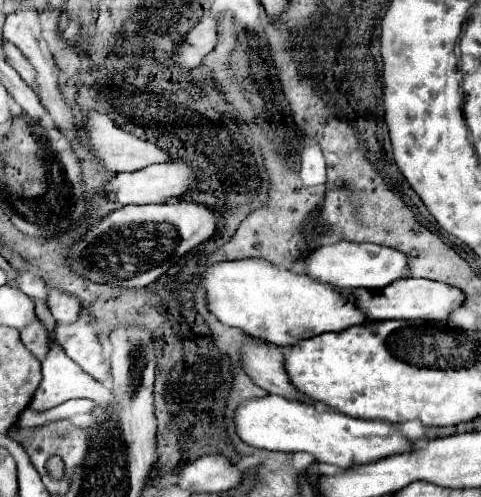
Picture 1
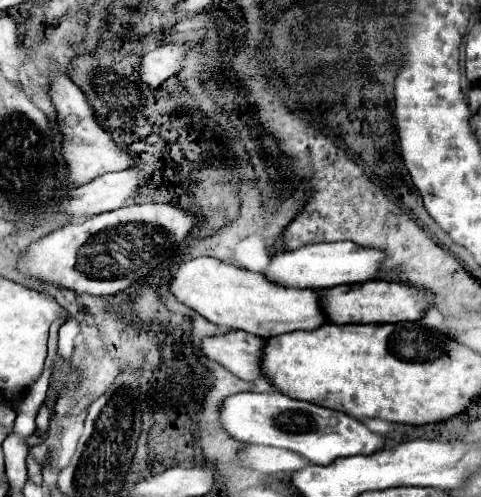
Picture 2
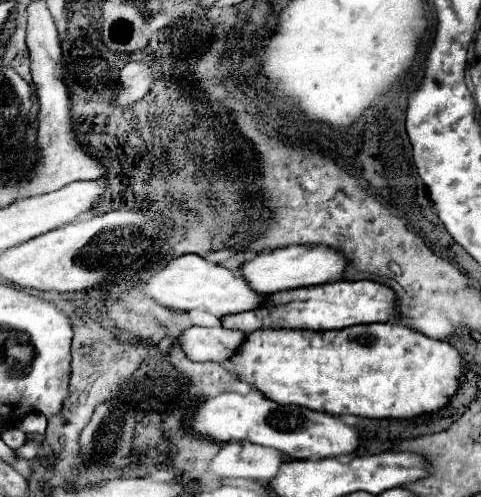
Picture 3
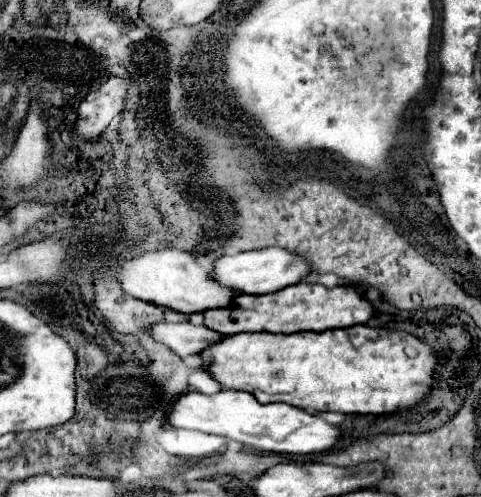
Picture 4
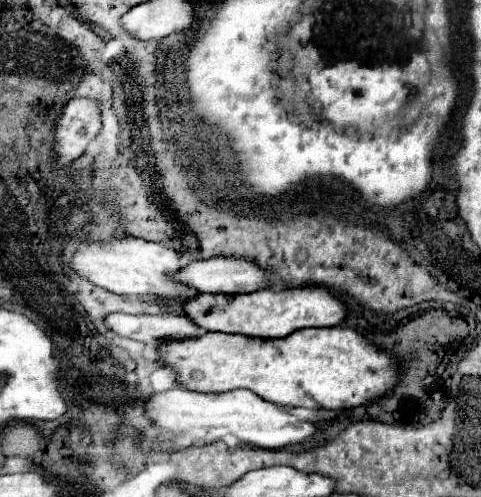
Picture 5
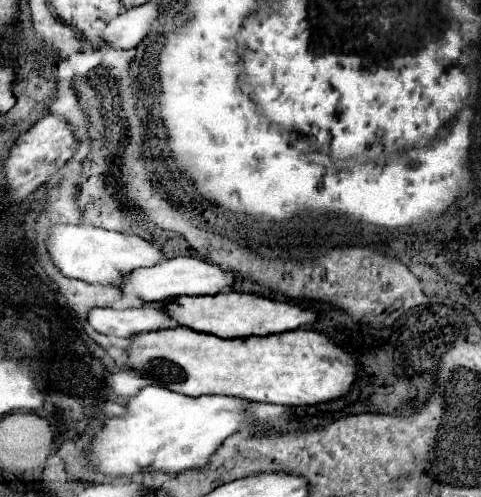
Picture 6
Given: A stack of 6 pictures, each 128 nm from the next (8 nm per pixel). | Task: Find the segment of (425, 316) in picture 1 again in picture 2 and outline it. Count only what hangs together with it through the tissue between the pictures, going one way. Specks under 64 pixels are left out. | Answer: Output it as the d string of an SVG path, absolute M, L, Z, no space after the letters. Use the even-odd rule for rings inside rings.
M368 280L360 284L346 284L318 290L318 304L326 316L328 324L396 324L396 322L416 322L422 318L424 294L418 288L408 288L396 282Z

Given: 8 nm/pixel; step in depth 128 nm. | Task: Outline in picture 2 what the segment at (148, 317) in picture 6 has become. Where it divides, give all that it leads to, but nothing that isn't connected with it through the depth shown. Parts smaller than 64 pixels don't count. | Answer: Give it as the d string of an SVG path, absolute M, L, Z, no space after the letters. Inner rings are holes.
M232 330L226 334L202 338L200 352L208 360L222 364L226 370L240 376L242 380L254 382L266 380L266 376L260 370L262 346L264 346L262 338L242 330Z

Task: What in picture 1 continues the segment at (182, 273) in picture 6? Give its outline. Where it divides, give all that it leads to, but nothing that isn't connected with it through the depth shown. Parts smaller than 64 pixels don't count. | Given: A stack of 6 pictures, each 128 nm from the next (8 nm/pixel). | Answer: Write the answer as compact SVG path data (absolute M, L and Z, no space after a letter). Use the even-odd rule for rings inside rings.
M336 242L328 246L320 246L310 252L304 260L304 270L312 280L320 280L322 284L334 284L336 288L384 288L398 278L404 278L408 272L408 260L404 254L394 248L380 244L358 244L358 242Z

